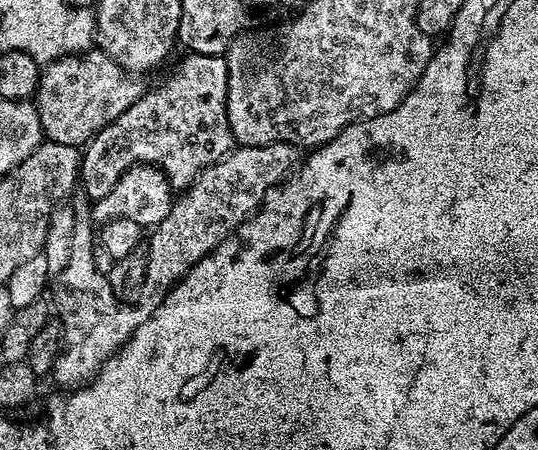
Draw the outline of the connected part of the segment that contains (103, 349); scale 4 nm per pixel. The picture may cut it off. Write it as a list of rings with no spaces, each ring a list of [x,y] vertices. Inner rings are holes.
[[[286,143],[240,145],[222,160],[215,161],[209,169],[202,170],[196,176],[195,183],[173,200],[170,215],[166,215],[166,219],[151,230],[148,273],[144,276],[138,303],[125,303],[117,299],[107,276],[94,267],[94,222],[90,202],[84,192],[77,192],[70,201],[76,213],[76,222],[69,265],[55,278],[52,297],[50,293],[55,316],[56,313],[60,316],[60,329],[64,332],[64,354],[52,369],[57,383],[80,387],[91,381],[97,371],[131,339],[134,331],[138,331],[138,327],[150,319],[152,310],[167,299],[176,282],[181,281],[207,253],[213,253],[246,218],[264,204],[268,190],[293,172],[298,161],[296,153],[297,146]]]

